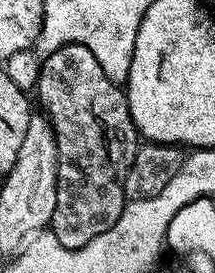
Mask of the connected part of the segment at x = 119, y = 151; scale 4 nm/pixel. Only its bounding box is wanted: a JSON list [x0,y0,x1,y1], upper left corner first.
[36,44,140,248]

